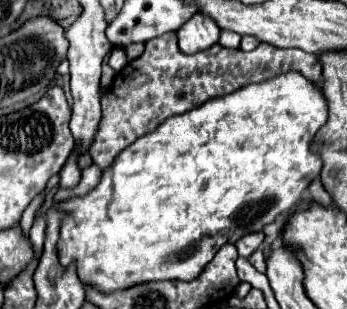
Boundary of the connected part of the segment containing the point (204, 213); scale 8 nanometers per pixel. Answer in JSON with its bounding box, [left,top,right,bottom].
[58,72,328,292]

